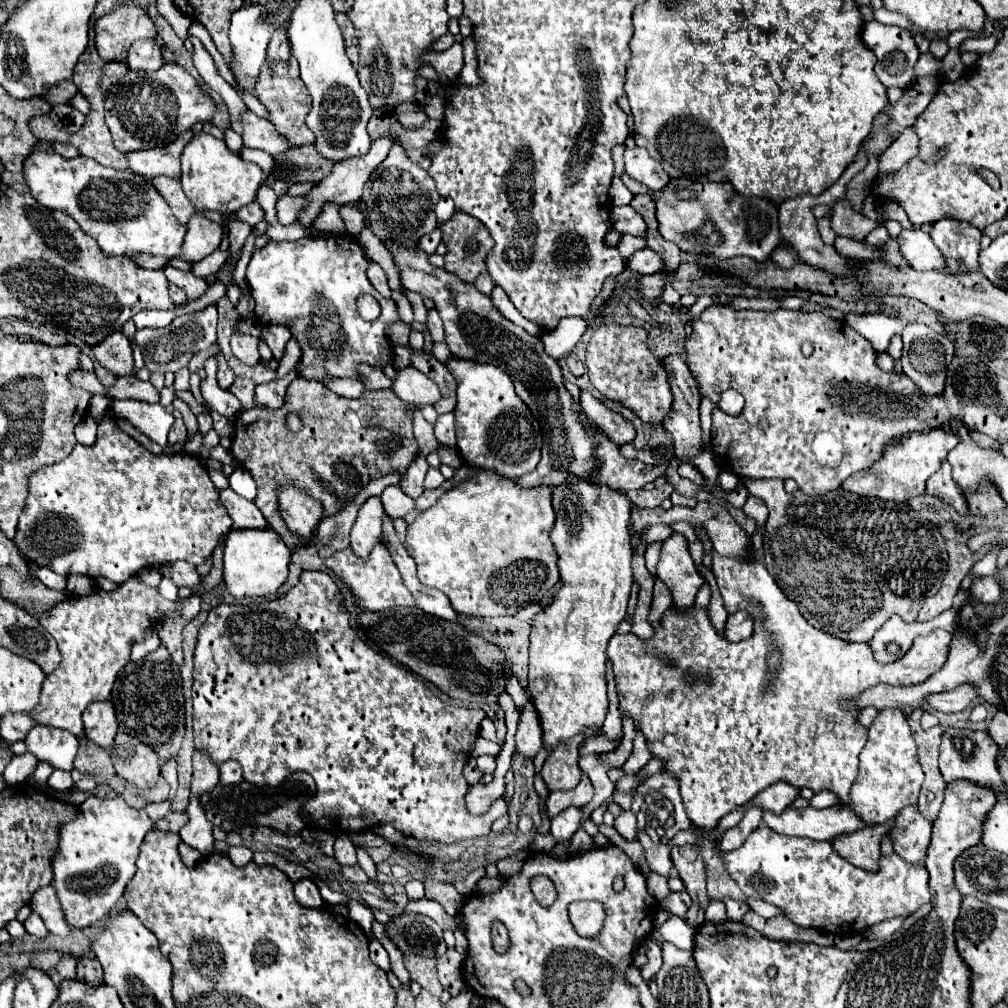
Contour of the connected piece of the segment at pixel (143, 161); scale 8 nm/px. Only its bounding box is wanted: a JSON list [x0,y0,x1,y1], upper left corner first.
[126,132,192,178]

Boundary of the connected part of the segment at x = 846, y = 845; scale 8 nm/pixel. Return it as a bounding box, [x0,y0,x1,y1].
[832,818,894,872]

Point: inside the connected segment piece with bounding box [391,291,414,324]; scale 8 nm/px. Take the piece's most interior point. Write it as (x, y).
(405, 311)

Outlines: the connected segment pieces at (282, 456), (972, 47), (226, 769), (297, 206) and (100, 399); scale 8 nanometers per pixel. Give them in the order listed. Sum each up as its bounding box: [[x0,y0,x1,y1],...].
[[230,378,418,552],[959,22,998,53],[220,760,242,784],[276,196,308,226],[89,395,112,419]]

